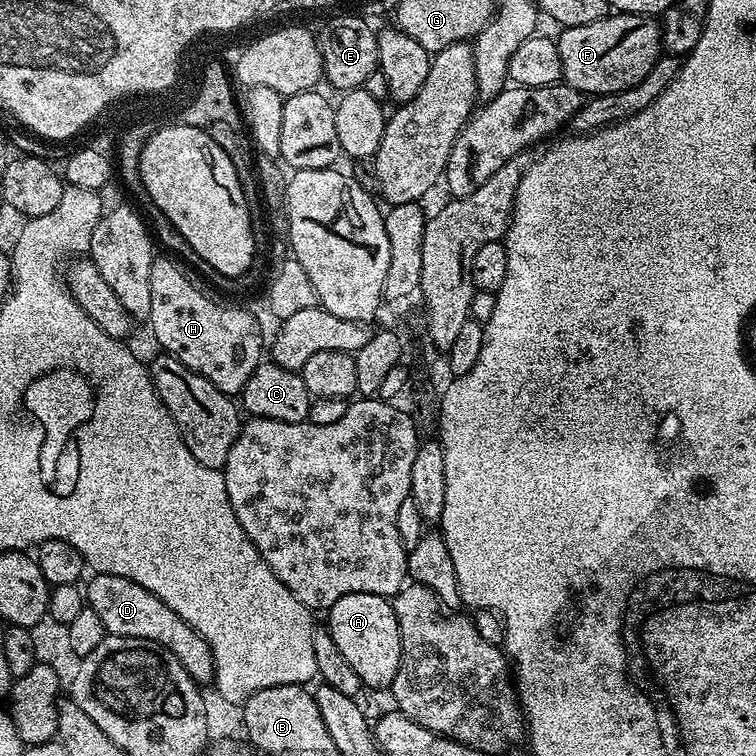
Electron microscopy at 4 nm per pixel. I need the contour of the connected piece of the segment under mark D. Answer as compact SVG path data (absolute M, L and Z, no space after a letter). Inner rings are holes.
M101 572L93 577L86 587L86 604L94 610L94 614L98 614L98 618L102 618L102 626L107 635L146 638L166 646L166 650L173 652L186 666L190 678L194 678L201 686L207 685L207 680L209 683L215 677L214 654L206 638L182 622L182 618L174 614L174 610L170 610L162 598L150 594L150 590L138 586L138 582L130 578L118 578L118 574Z

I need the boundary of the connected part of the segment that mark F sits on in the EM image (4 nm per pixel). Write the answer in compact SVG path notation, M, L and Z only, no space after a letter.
M616 12L590 26L563 29L556 40L562 60L562 80L589 97L608 96L612 92L638 86L662 55L660 24L650 16Z

